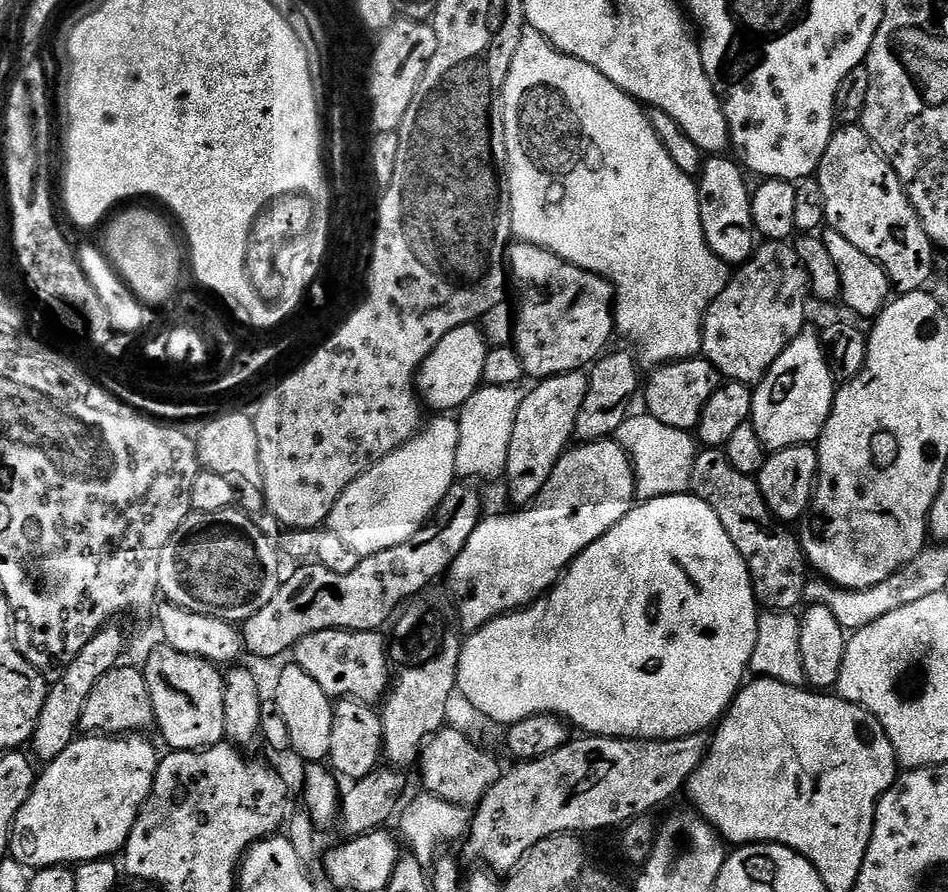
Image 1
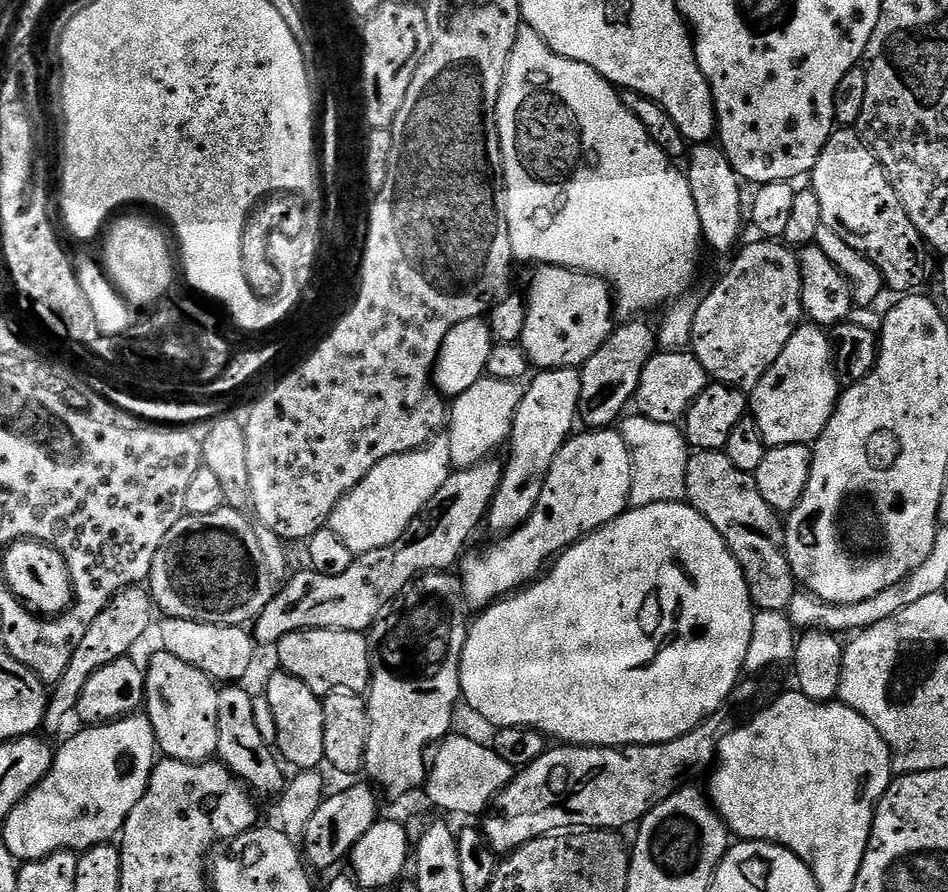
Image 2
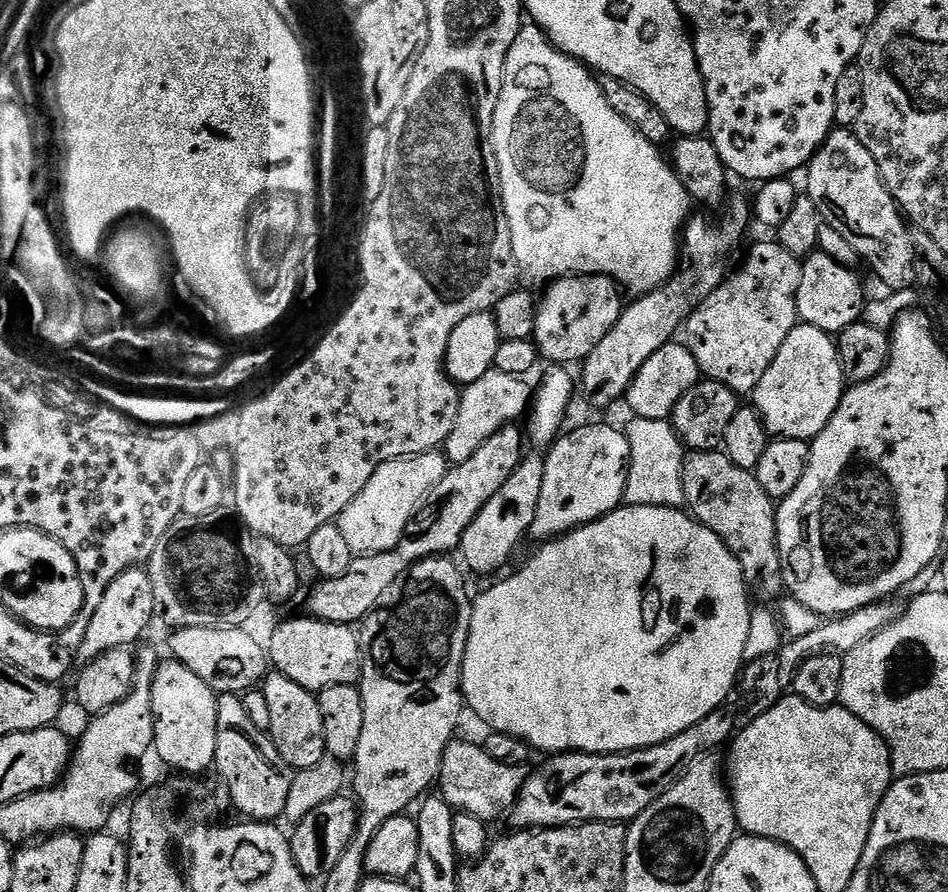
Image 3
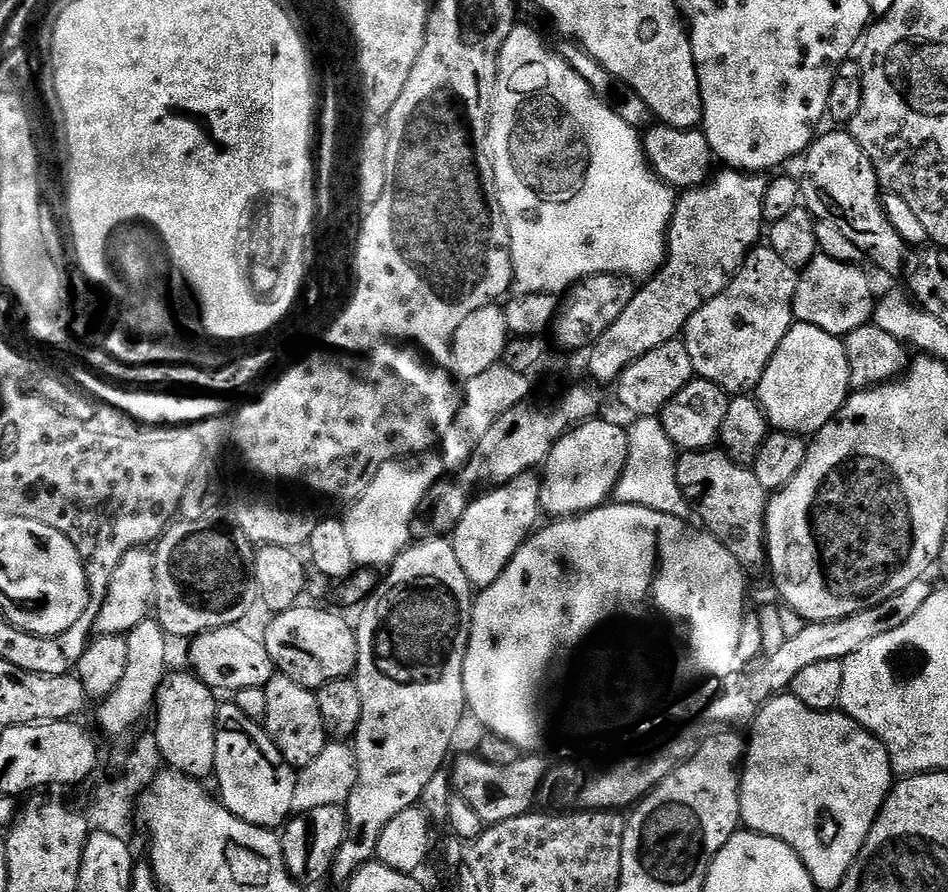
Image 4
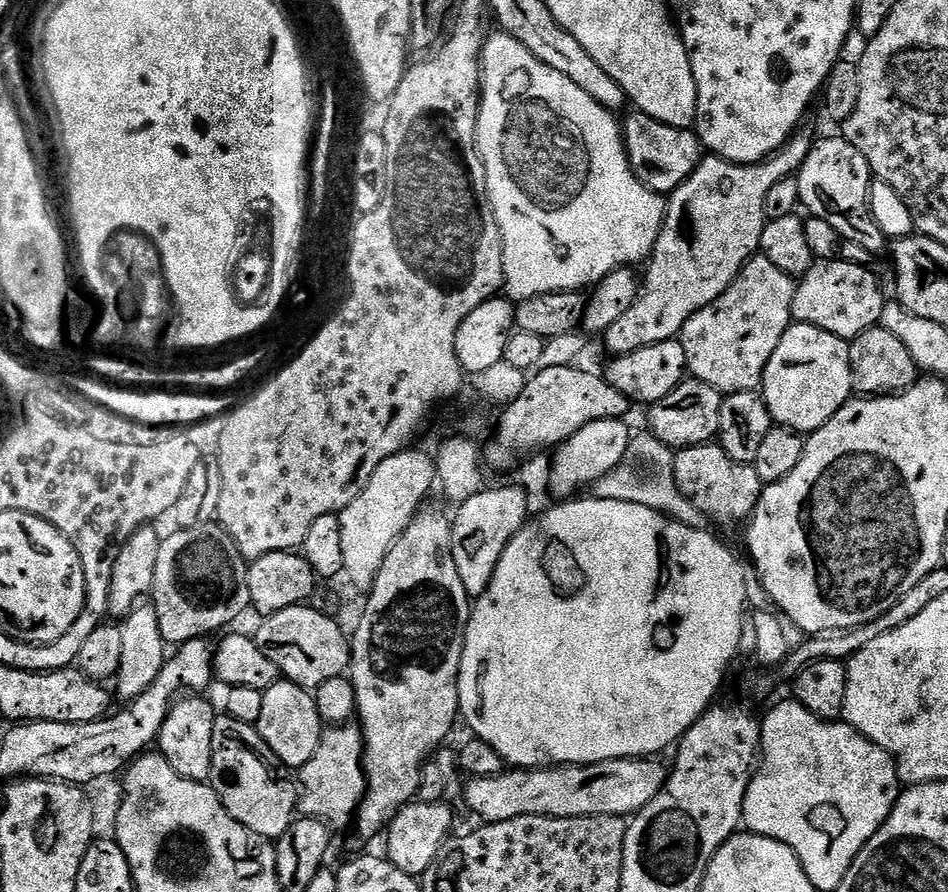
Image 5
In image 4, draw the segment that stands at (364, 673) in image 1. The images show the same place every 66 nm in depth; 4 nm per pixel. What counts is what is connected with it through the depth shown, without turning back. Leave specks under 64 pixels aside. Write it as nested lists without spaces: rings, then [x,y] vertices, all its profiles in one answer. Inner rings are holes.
[[[297,606],[275,613],[264,628],[262,639],[266,654],[274,662],[277,673],[294,678],[302,686],[313,690],[326,682],[343,680],[356,671],[356,633],[353,625],[324,608]]]

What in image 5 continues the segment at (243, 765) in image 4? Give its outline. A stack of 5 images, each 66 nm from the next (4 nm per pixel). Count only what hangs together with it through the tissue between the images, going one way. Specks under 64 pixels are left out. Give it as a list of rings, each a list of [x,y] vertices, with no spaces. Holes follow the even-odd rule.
[[[227,714],[217,715],[214,722],[214,738],[212,739],[212,774],[210,777],[212,789],[218,794],[222,806],[242,826],[246,826],[254,834],[263,836],[265,840],[273,842],[285,836],[288,828],[298,812],[298,784],[293,773],[262,742],[255,727],[246,722],[238,722],[238,718]]]

